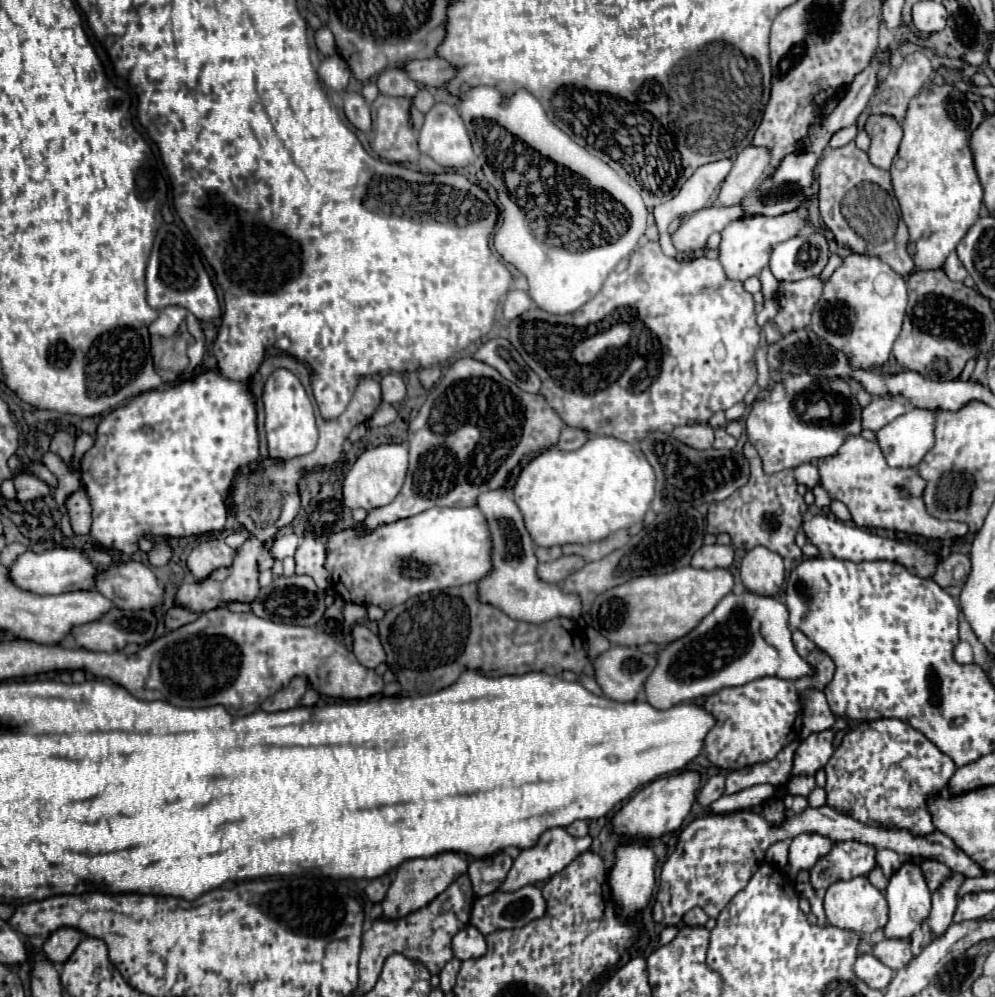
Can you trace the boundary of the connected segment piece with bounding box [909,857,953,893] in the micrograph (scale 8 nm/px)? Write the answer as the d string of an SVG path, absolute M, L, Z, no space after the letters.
M909 857L909 861L913 861L913 863L919 865L921 873L923 873L923 877L925 877L925 883L927 883L927 887L929 887L931 893L937 891L937 889L939 889L939 887L941 887L941 885L943 885L951 875L953 875L953 871L951 871L947 865L935 861L935 859Z

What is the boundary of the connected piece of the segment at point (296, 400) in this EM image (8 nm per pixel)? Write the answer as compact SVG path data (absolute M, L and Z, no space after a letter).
M277 369L267 379L263 389L263 405L267 411L265 431L267 431L267 445L269 455L275 459L293 459L299 455L307 455L317 445L317 425L311 399L301 385L301 381L287 369Z

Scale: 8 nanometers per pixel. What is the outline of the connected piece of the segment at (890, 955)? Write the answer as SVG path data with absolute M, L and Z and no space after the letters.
M883 939L881 943L875 945L873 955L875 955L881 963L889 965L893 971L903 969L903 967L913 959L909 941L889 941L889 939Z

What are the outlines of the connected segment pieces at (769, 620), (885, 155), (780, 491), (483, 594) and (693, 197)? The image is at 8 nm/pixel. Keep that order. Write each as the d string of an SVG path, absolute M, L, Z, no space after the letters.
M751 591L743 593L729 593L725 595L717 607L701 619L701 623L687 633L683 639L667 643L663 649L657 651L657 665L653 673L645 681L645 697L657 709L669 709L681 701L693 701L699 697L709 697L725 687L745 685L759 677L781 677L781 679L801 679L805 675L813 675L813 667L799 657L793 647L791 631L789 631L789 611L787 607L777 601L777 597L763 597Z
M869 113L865 131L871 137L871 149L869 149L869 159L873 165L881 169L889 169L893 157L897 155L903 131L901 125L895 117L891 115L873 115Z
M751 443L743 445L743 455L749 461L749 481L737 489L733 495L729 495L723 501L713 501L709 505L707 513L707 531L713 535L727 533L735 545L735 549L751 551L757 545L767 547L769 551L781 555L783 559L801 561L803 553L795 545L795 533L801 529L803 513L807 511L807 505L803 497L797 493L797 483L791 469L779 471L777 475L765 475L761 469L761 459Z
M505 489L483 493L477 499L477 507L487 519L487 527L491 533L491 563L493 563L491 573L477 583L479 599L493 607L499 607L511 619L535 625L545 623L553 617L569 617L569 619L581 617L581 601L577 595L563 593L559 585L543 583L537 577L535 573L537 557L533 555L533 541L523 525L523 515L515 505L515 501L511 499L511 495Z
M721 159L699 167L693 173L693 177L681 187L679 195L673 201L667 201L665 205L659 205L657 209L653 209L659 233L667 231L669 223L675 217L685 217L707 207L707 203L713 197L713 191L719 187L719 183L725 181L731 167L733 167L731 159Z

